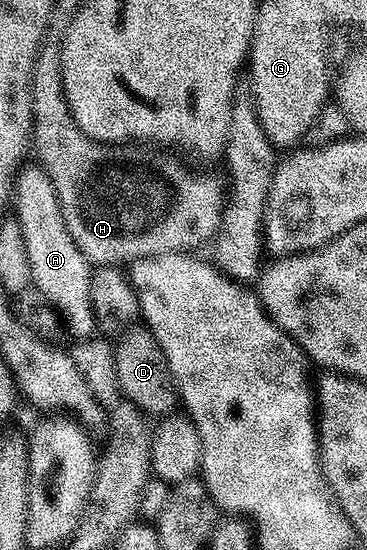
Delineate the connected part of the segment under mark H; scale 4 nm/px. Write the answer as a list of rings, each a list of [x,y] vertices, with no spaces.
[[[57,38],[46,39],[42,44],[39,54],[35,58],[35,70],[31,74],[31,102],[33,103],[33,139],[31,141],[32,155],[37,155],[36,163],[47,174],[47,178],[51,178],[51,182],[55,186],[55,194],[59,198],[59,206],[63,210],[63,222],[67,226],[67,230],[71,234],[71,238],[75,242],[75,246],[79,246],[81,253],[87,257],[90,265],[93,266],[128,266],[134,260],[142,260],[148,256],[162,256],[163,254],[171,254],[172,252],[192,253],[193,248],[197,248],[200,244],[208,245],[213,237],[217,234],[217,228],[221,225],[221,212],[225,208],[226,189],[213,176],[201,172],[196,176],[193,172],[188,172],[182,161],[176,155],[170,154],[165,150],[158,150],[153,146],[146,146],[141,142],[122,142],[119,144],[102,144],[99,140],[93,140],[87,134],[83,134],[83,130],[79,130],[79,126],[75,122],[75,118],[69,109],[69,103],[65,97],[65,87],[61,81],[61,41]]]

